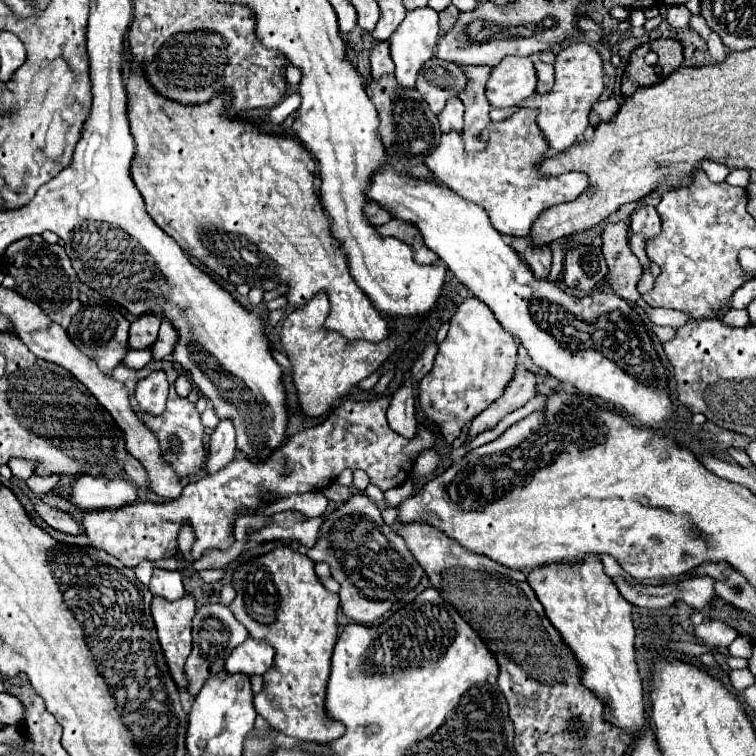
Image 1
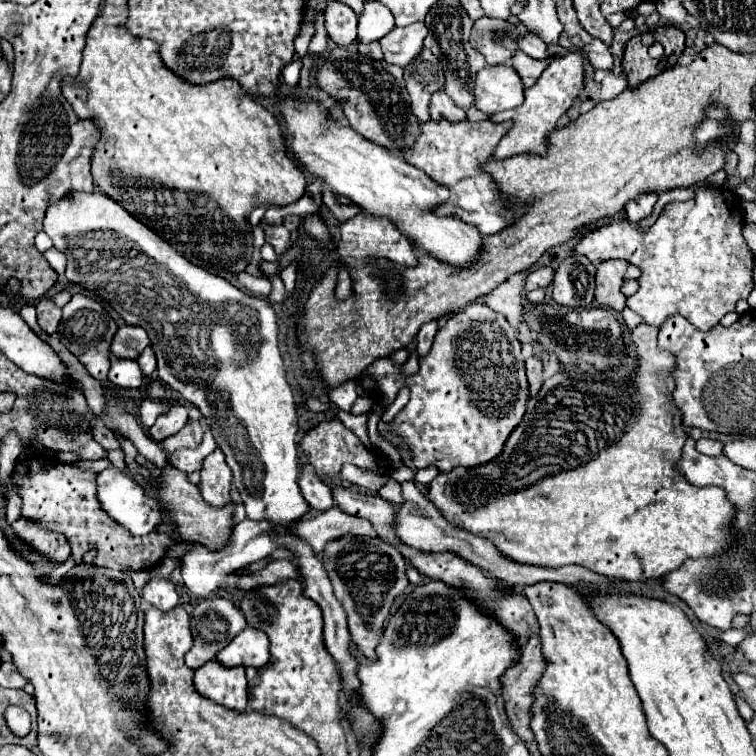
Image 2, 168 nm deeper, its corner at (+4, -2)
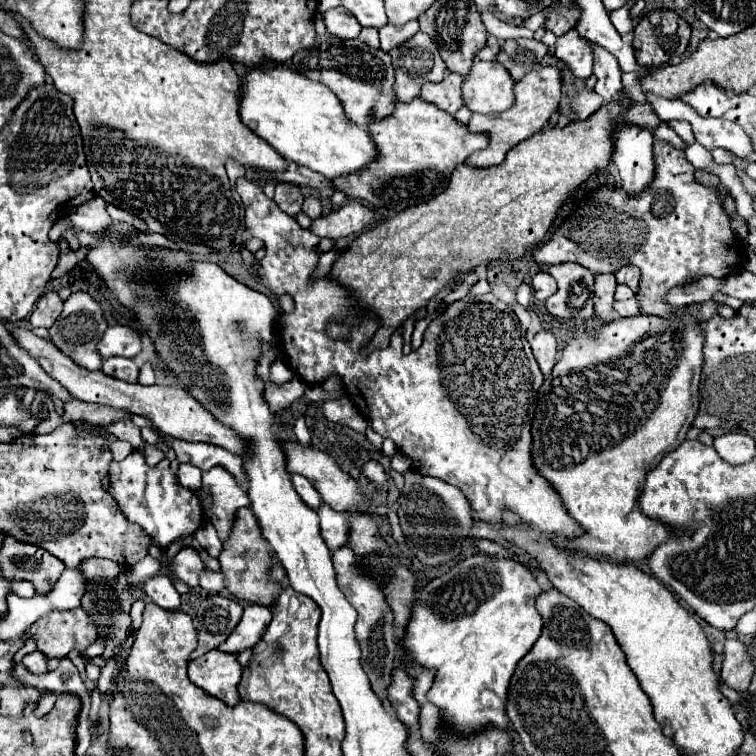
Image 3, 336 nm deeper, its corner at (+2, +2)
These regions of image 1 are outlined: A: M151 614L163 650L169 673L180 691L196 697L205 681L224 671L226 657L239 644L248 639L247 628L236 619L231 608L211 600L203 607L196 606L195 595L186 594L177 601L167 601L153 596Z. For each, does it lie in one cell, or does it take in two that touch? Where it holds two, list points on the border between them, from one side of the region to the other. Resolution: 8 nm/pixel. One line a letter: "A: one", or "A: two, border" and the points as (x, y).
A: two, border (198, 607), (191, 619), (191, 650), (183, 666), (188, 690)

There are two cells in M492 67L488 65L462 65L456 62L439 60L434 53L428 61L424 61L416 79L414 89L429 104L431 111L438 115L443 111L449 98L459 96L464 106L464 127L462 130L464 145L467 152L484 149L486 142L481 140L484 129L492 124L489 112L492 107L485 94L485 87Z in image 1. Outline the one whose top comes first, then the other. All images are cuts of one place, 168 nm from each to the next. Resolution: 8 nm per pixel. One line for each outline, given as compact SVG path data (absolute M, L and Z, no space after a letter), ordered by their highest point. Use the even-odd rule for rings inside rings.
M434 53L419 68L414 89L429 104L431 111L438 115L445 108L449 98L462 93L465 84L467 84L466 74L456 62L439 60Z
M456 63L466 74L467 84L459 94L464 106L464 127L462 130L467 152L484 149L486 142L481 140L484 129L492 124L489 112L492 107L485 94L485 87L492 67L488 65L462 65Z

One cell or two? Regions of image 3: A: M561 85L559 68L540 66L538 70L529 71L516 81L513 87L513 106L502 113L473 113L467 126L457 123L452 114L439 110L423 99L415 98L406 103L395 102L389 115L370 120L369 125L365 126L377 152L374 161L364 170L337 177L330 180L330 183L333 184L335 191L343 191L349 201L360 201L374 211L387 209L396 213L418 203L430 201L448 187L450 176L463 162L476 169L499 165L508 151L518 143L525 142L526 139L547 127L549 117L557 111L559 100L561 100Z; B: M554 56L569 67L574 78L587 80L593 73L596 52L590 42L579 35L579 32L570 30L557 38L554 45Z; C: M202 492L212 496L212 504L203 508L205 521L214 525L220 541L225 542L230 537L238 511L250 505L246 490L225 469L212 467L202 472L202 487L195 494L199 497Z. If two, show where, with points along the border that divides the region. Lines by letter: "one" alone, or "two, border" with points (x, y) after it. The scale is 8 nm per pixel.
A: two, border (466, 126), (470, 132), (483, 133), (488, 139), (488, 143), (475, 150), (466, 161)
B: one
C: one

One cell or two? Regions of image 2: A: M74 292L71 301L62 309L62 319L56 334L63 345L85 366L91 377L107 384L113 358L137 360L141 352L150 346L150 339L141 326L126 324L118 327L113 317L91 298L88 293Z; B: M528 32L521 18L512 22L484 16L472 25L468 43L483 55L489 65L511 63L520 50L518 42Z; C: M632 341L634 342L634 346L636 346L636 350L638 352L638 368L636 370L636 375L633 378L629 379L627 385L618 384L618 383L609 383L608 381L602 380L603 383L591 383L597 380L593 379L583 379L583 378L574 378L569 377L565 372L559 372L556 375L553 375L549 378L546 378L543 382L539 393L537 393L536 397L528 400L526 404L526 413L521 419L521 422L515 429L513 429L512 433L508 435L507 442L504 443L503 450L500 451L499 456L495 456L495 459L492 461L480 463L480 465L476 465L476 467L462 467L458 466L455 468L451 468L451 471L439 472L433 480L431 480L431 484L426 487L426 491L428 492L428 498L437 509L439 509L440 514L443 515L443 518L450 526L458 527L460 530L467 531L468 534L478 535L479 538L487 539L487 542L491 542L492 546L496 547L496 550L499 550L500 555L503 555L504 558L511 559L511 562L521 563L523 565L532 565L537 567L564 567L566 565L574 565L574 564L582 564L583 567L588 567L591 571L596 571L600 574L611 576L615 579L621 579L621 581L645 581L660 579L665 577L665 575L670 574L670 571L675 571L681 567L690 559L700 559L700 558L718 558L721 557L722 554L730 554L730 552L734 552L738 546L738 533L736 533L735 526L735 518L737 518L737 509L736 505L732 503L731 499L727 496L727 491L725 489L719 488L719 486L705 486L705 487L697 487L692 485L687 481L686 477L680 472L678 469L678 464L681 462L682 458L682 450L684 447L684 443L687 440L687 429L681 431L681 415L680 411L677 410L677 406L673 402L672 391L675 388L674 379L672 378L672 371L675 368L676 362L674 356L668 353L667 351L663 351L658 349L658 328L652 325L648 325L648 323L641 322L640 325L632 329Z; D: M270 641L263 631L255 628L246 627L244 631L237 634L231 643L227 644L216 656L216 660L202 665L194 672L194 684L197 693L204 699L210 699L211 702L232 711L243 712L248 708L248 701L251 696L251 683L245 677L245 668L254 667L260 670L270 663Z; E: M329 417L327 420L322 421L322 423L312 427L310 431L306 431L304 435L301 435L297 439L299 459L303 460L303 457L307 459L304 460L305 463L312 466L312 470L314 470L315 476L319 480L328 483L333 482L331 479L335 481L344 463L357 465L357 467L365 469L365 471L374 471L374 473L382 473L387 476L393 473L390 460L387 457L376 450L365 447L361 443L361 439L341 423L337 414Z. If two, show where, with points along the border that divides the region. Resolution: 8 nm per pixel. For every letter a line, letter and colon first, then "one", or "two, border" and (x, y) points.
A: two, border (118, 327), (110, 343), (110, 353), (113, 357)
B: one
C: one
D: two, border (216, 659), (222, 666), (242, 666), (244, 668)
E: one

